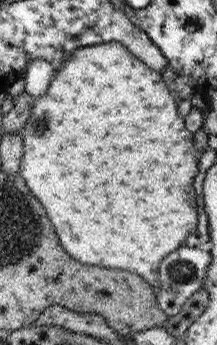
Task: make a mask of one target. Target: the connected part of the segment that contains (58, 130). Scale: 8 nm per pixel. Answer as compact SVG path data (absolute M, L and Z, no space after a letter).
M120 41L77 48L75 54L56 68L60 71L57 75L54 73L48 90L42 96L31 97L33 110L26 126L21 130L26 150L24 150L19 168L20 176L26 176L26 180L30 180L30 188L34 188L34 196L38 196L42 204L46 204L46 212L50 212L50 220L54 220L54 228L58 228L58 236L62 236L62 244L66 244L66 252L70 252L74 260L82 260L82 264L120 268L120 270L139 274L149 286L155 289L155 294L159 295L161 262L171 252L183 246L182 242L196 230L198 224L196 196L194 196L194 186L192 186L194 176L198 174L194 136L190 130L186 130L184 118L178 114L172 92L168 90L166 84L162 84L162 76L140 57L134 56L130 48Z

